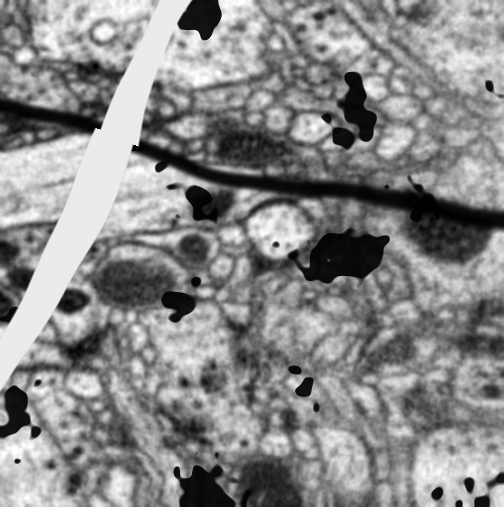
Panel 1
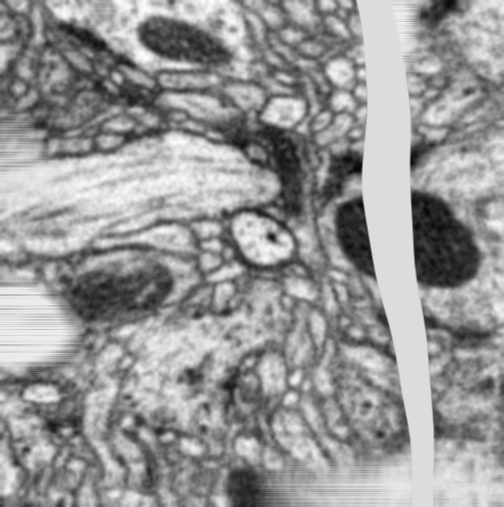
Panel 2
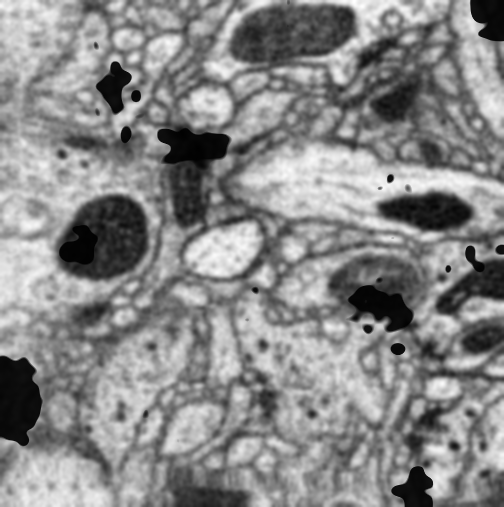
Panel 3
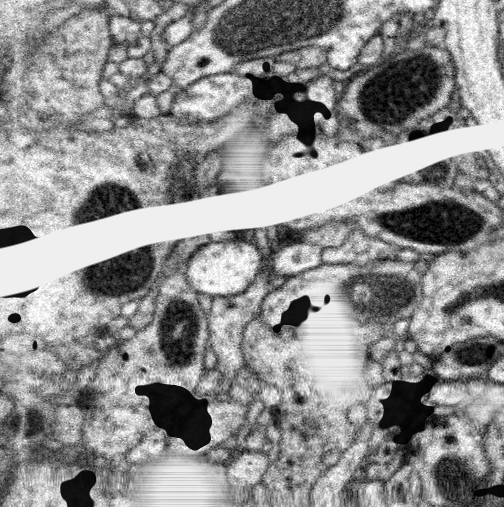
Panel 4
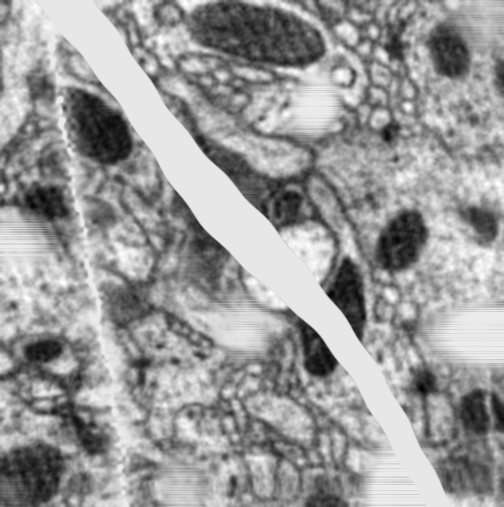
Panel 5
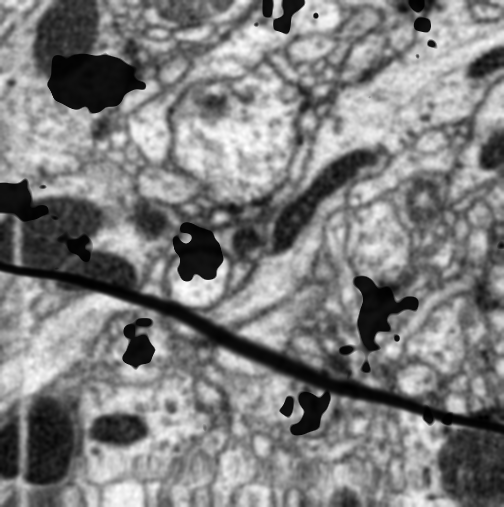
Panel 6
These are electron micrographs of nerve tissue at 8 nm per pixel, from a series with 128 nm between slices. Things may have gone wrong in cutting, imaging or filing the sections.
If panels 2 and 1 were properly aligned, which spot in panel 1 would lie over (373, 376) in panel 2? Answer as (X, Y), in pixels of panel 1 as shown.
(412, 370)

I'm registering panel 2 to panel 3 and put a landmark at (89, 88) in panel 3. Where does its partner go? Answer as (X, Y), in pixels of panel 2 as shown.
(445, 87)

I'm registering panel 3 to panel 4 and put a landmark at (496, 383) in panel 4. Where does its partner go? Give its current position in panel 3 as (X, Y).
(495, 379)

